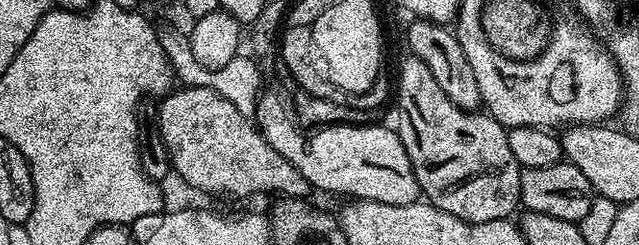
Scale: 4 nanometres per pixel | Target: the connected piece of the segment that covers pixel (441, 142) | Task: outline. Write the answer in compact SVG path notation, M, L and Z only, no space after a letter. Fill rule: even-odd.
M408 56L401 64L400 79L394 82L394 102L395 98L396 106L400 109L400 123L395 123L394 129L406 148L406 156L410 156L410 164L414 168L421 195L432 205L442 208L442 212L450 212L450 216L458 216L467 222L485 222L515 215L521 205L522 169L521 163L516 163L516 154L524 157L523 165L527 168L546 168L550 164L558 164L564 158L559 137L551 129L543 126L511 127L511 146L508 143L509 131L491 114L458 108L458 104L454 104L450 96L446 96L446 92L438 88L438 80L434 80L430 68L426 68L421 58Z

